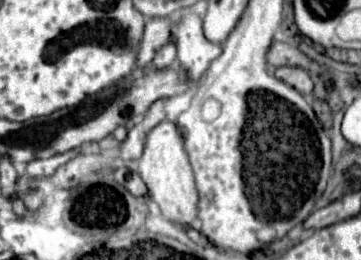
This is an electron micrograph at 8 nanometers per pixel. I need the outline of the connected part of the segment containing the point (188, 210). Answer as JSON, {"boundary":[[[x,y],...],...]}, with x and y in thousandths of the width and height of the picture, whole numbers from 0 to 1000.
{"boundary":[[[449,462],[438,485],[427,485],[404,515],[399,546],[399,592],[382,615],[382,669],[404,700],[416,731],[416,762],[443,792],[449,823],[499,862],[499,869],[526,869],[543,838],[548,815],[548,738],[543,738],[543,700],[532,669],[532,638],[521,623],[521,592],[504,562],[504,523],[493,515],[493,492],[471,462]]]}

